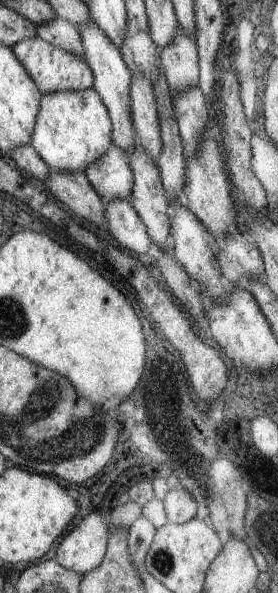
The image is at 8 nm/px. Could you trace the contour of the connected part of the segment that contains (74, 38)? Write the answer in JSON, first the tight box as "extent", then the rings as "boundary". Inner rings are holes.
{"extent":[36,17,83,56],"boundary":[[[55,17],[43,26],[37,26],[36,35],[43,41],[76,56],[83,56],[80,29],[63,18]]]}

